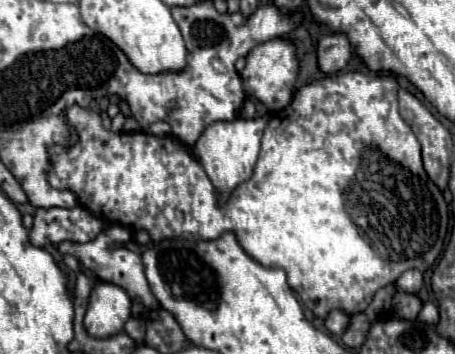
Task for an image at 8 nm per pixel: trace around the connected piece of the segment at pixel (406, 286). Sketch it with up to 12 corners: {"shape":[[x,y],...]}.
{"shape":[[406,270],[396,280],[396,290],[418,294],[422,274]]}

